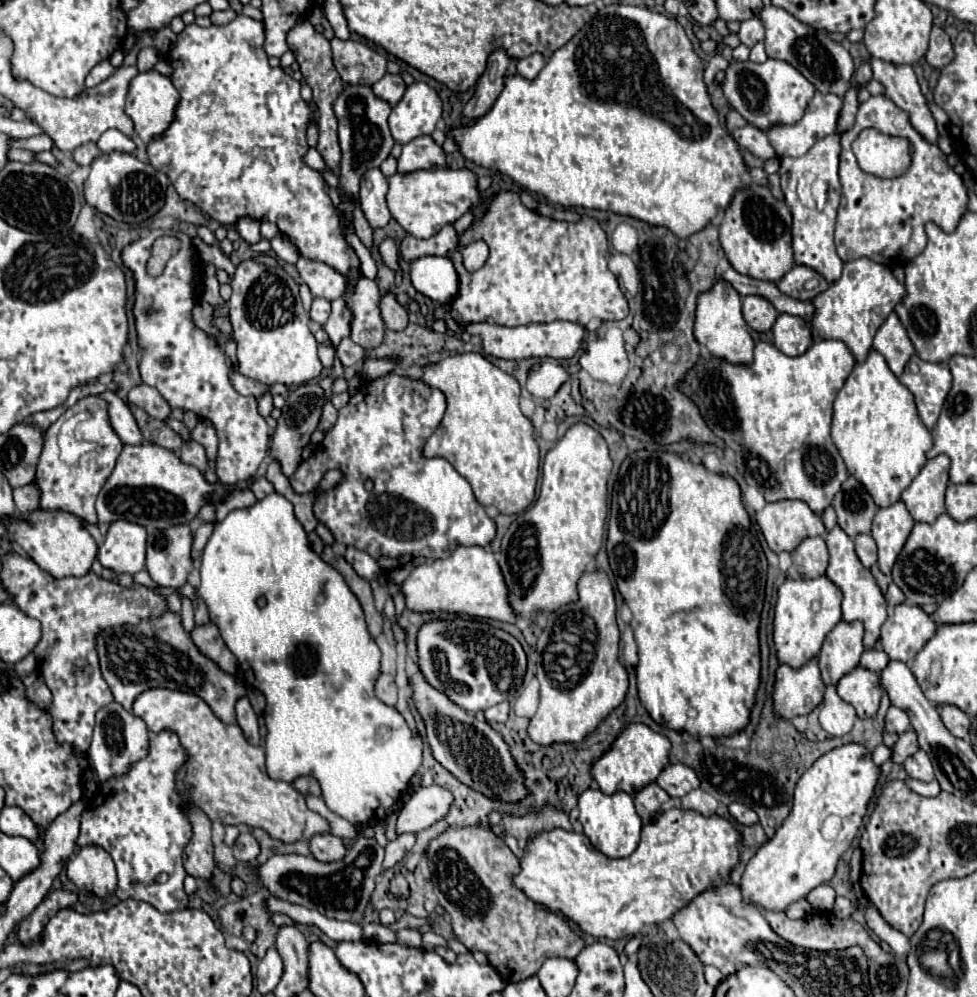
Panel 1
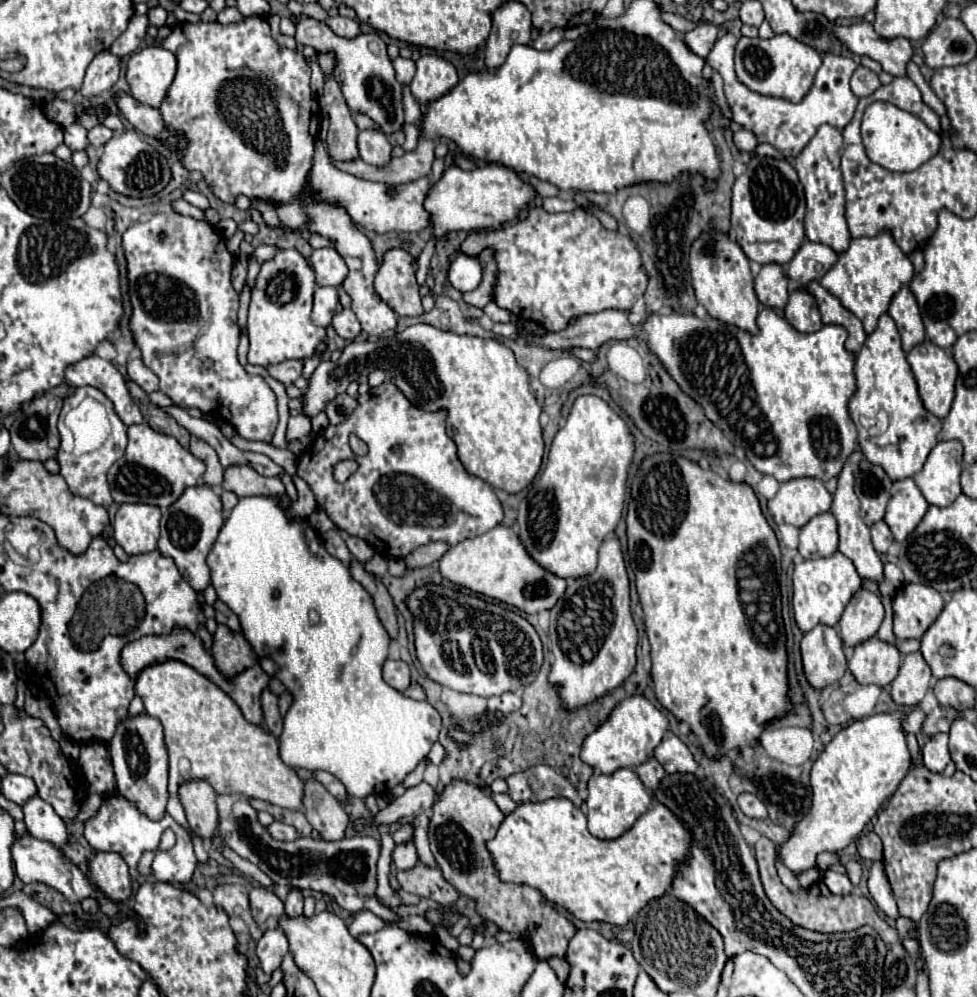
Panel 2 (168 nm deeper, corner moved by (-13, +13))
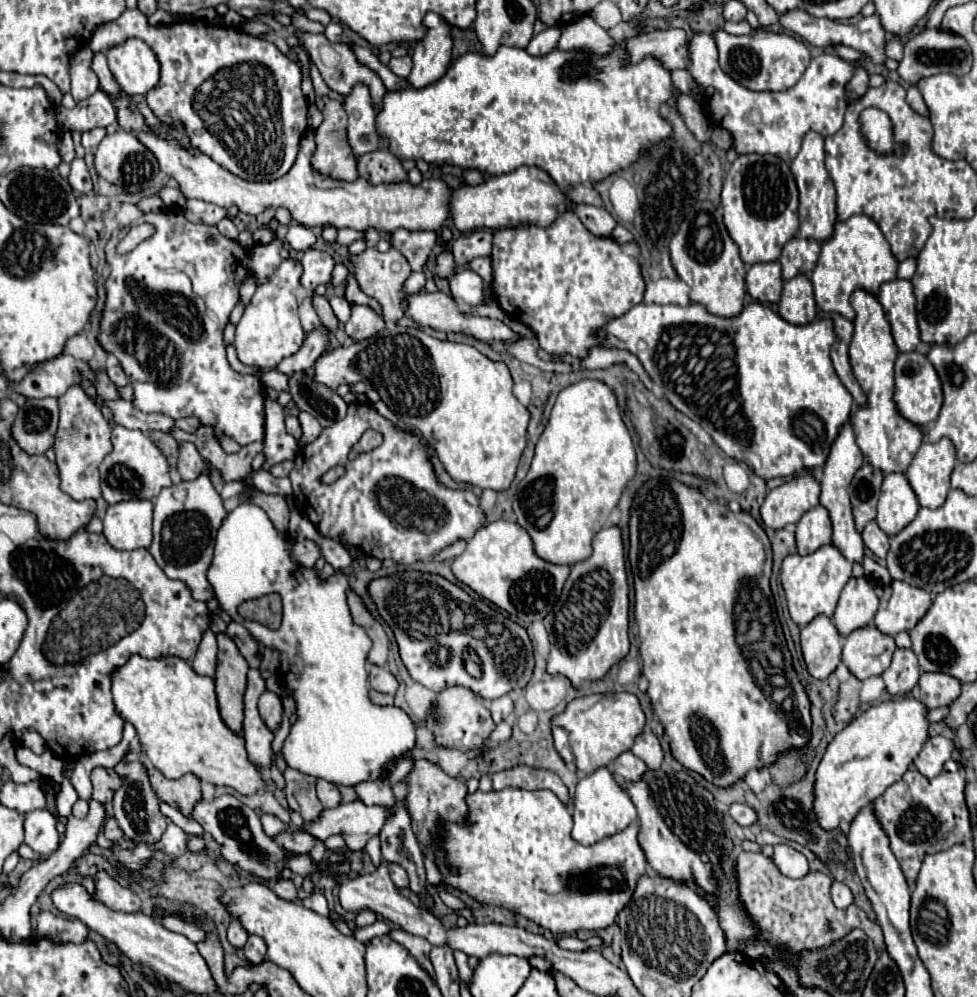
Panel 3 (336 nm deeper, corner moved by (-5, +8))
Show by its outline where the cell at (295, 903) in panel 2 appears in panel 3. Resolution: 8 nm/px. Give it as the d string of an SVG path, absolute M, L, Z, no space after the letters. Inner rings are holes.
M278 879L272 889L274 889L274 893L276 893L280 899L286 899L286 901L292 901L292 903L298 901L296 887L294 887L294 883L288 881L288 879Z

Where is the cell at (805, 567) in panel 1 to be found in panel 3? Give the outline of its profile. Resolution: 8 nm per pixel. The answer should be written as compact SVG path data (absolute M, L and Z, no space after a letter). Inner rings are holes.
M818 505L810 509L798 523L796 523L796 549L800 555L810 555L810 551L818 551L832 541L832 525L828 511Z

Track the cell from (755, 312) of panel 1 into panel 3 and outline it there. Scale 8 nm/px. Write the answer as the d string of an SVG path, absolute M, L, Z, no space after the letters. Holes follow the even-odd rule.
M756 263L746 273L746 287L754 301L758 303L778 303L782 293L780 263Z

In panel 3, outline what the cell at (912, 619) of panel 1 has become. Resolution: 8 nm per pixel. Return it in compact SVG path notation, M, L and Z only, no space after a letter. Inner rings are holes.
M892 581L882 589L874 625L890 637L896 637L900 631L912 631L914 623L930 609L930 603L932 599L926 591L902 581Z

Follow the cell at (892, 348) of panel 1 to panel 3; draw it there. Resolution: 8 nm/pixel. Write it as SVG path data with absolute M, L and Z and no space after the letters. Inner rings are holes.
M904 279L884 283L880 287L878 301L892 325L892 335L898 351L914 351L920 343L920 333L916 323L916 299L912 283Z

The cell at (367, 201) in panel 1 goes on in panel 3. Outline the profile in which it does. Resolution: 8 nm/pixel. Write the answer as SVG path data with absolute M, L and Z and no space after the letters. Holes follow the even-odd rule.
M356 85L352 93L344 99L344 109L348 113L348 143L356 157L380 149L380 137L376 131L376 111L370 103L368 87Z

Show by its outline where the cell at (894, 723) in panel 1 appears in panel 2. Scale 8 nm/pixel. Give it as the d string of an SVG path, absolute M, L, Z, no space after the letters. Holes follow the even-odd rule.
M920 652L906 654L898 676L890 684L890 694L898 706L918 704L930 688L930 666Z

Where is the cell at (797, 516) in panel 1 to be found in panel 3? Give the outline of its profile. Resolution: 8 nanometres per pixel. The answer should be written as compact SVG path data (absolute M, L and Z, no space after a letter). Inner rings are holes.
M804 473L794 481L788 481L776 489L772 489L762 507L760 515L766 527L784 529L788 523L798 523L800 517L818 505L820 485L818 481Z

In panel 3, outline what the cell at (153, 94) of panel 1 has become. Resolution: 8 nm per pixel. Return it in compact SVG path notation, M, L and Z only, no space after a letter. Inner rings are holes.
M134 37L126 39L122 45L116 45L116 47L108 49L106 57L108 57L108 67L110 67L116 83L130 97L134 97L134 95L146 95L160 81L160 63L158 63L154 51L142 39L134 39Z

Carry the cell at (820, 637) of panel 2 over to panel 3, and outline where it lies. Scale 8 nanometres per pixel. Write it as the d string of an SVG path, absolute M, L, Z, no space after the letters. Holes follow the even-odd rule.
M818 615L800 635L806 669L814 679L828 679L840 663L842 641L830 617Z

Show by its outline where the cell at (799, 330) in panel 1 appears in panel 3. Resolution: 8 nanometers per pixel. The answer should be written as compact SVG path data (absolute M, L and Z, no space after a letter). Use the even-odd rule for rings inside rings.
M798 275L784 283L782 299L778 303L778 313L788 323L812 323L816 319L816 301L812 283L806 275Z

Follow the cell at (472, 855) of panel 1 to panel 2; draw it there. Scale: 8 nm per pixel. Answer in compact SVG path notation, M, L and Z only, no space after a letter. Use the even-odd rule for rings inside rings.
M452 780L432 806L432 818L428 826L430 850L444 874L444 878L464 896L476 900L476 912L486 920L496 924L506 932L524 932L528 926L538 924L534 936L528 936L530 950L538 960L548 960L552 956L562 958L566 954L570 938L576 934L572 922L560 916L548 902L542 900L540 892L530 886L506 884L498 878L490 854L486 854L486 840L494 838L498 826L502 824L502 810L486 796L478 786Z

